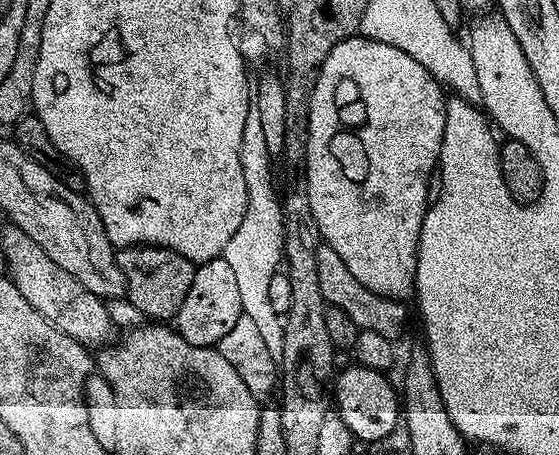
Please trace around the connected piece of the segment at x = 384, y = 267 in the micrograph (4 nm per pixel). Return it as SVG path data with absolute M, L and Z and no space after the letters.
M364 37L339 41L323 61L311 93L309 136L305 154L307 197L324 246L343 257L351 277L371 293L409 301L417 282L417 246L423 217L429 209L429 178L439 167L445 136L446 92L415 57Z

